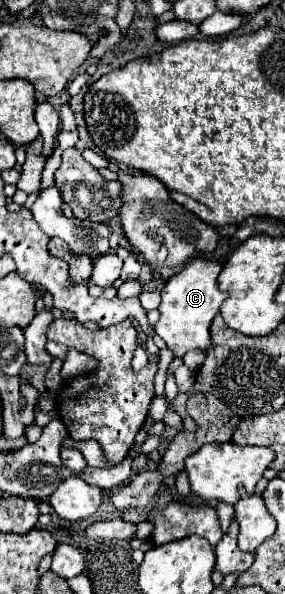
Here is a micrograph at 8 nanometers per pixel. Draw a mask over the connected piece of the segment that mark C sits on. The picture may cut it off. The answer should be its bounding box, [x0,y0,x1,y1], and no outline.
[154,258,228,356]

